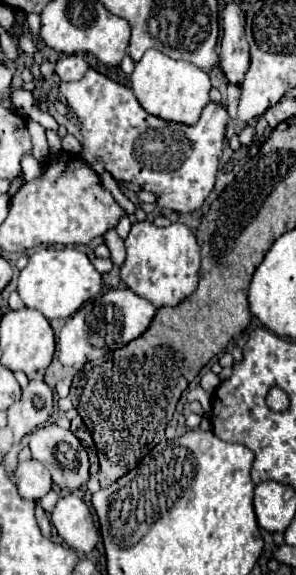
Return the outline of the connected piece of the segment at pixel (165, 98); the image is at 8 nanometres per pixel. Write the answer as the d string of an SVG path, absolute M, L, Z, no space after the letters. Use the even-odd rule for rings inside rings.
M149 49L141 57L141 61L137 61L135 71L131 73L131 85L137 101L143 105L145 111L161 119L185 125L197 123L203 107L209 103L209 89L211 89L209 75L203 69L199 69L191 61L171 59L157 49Z

